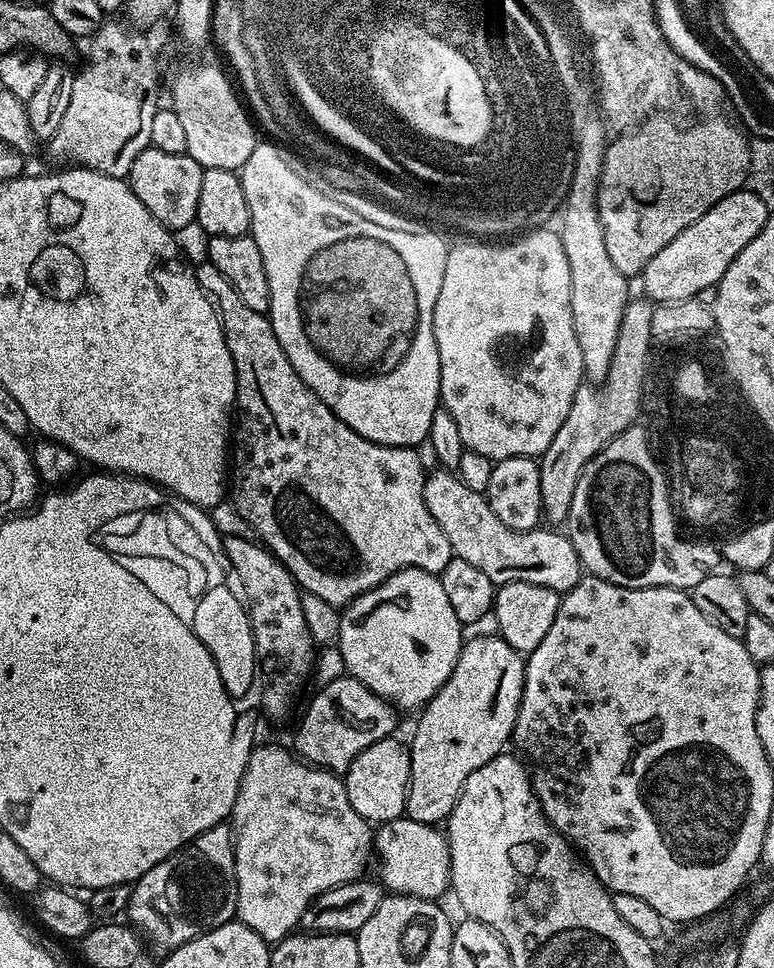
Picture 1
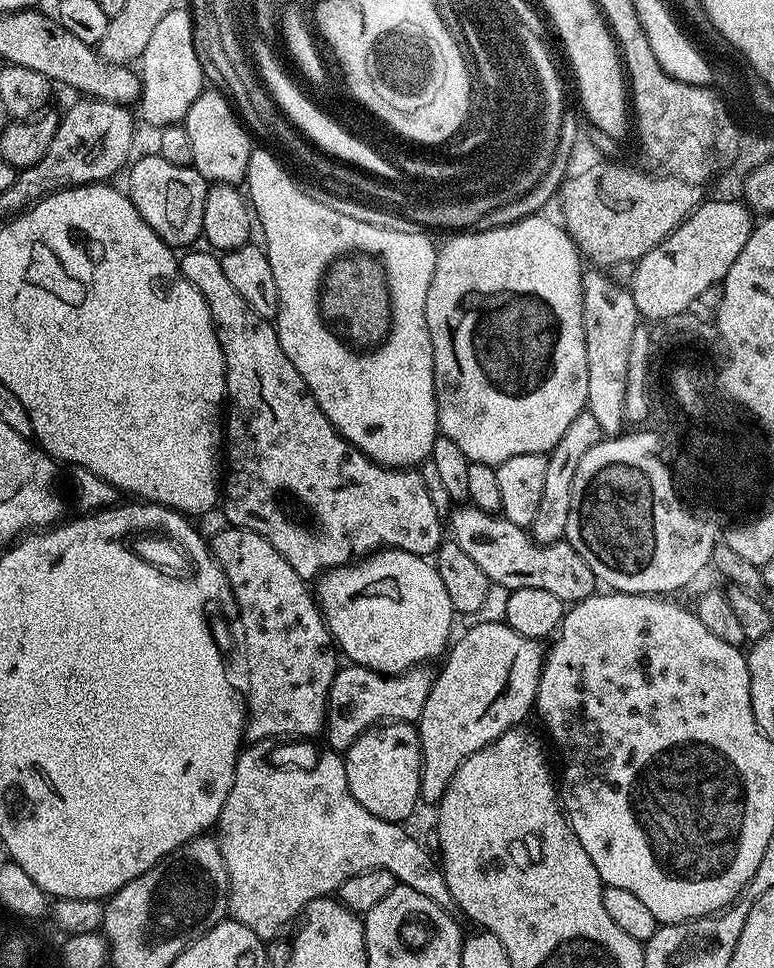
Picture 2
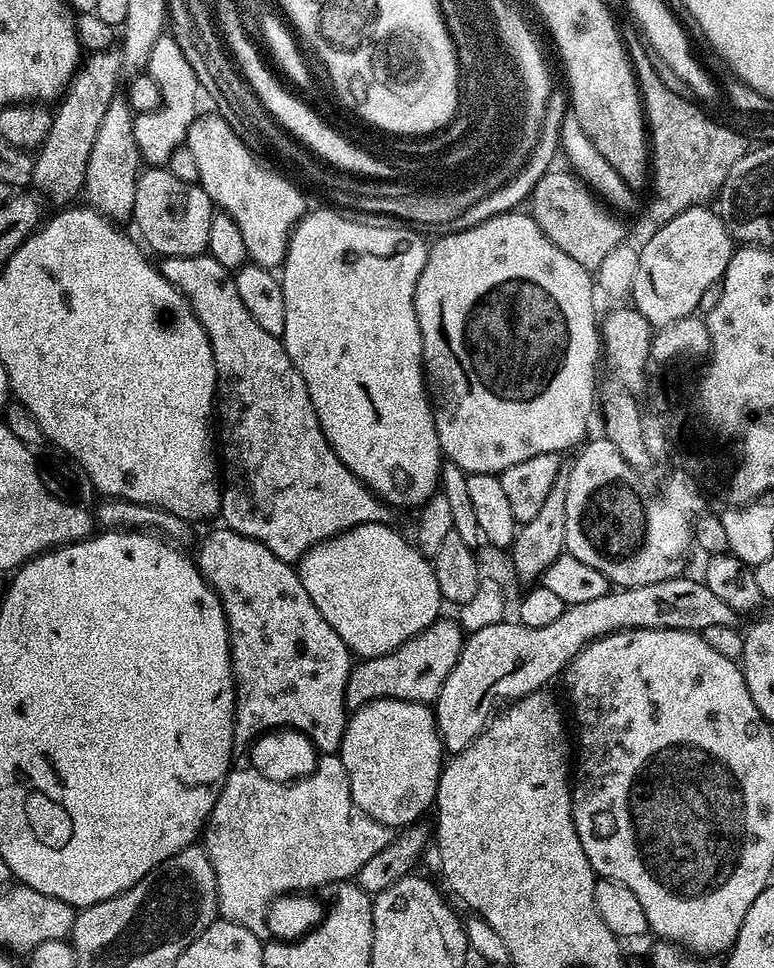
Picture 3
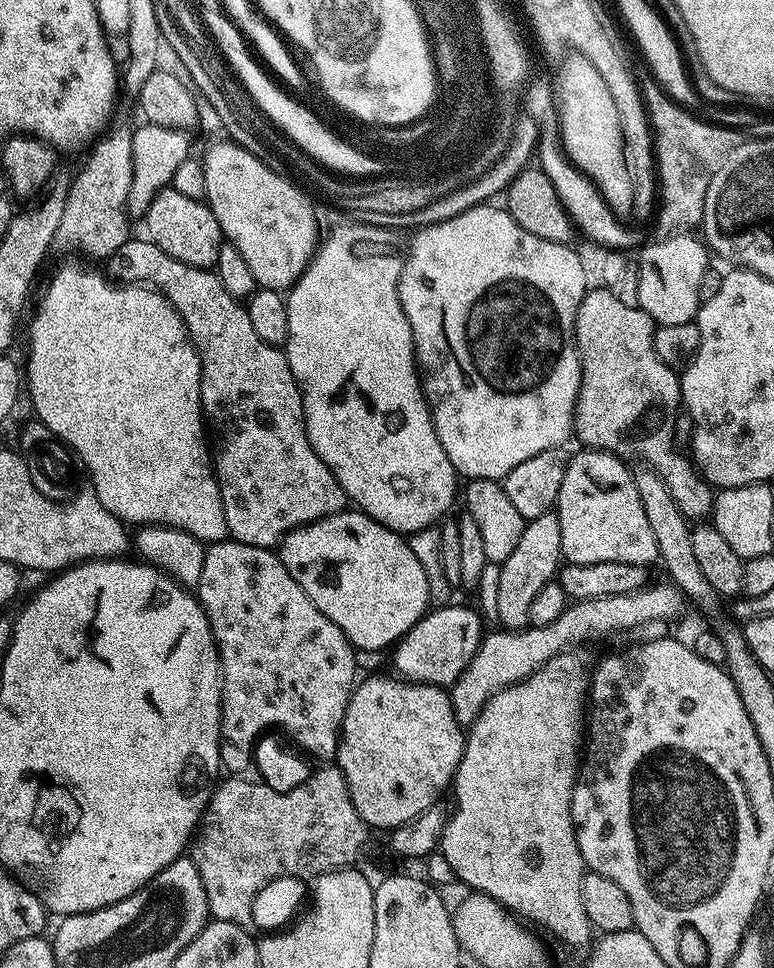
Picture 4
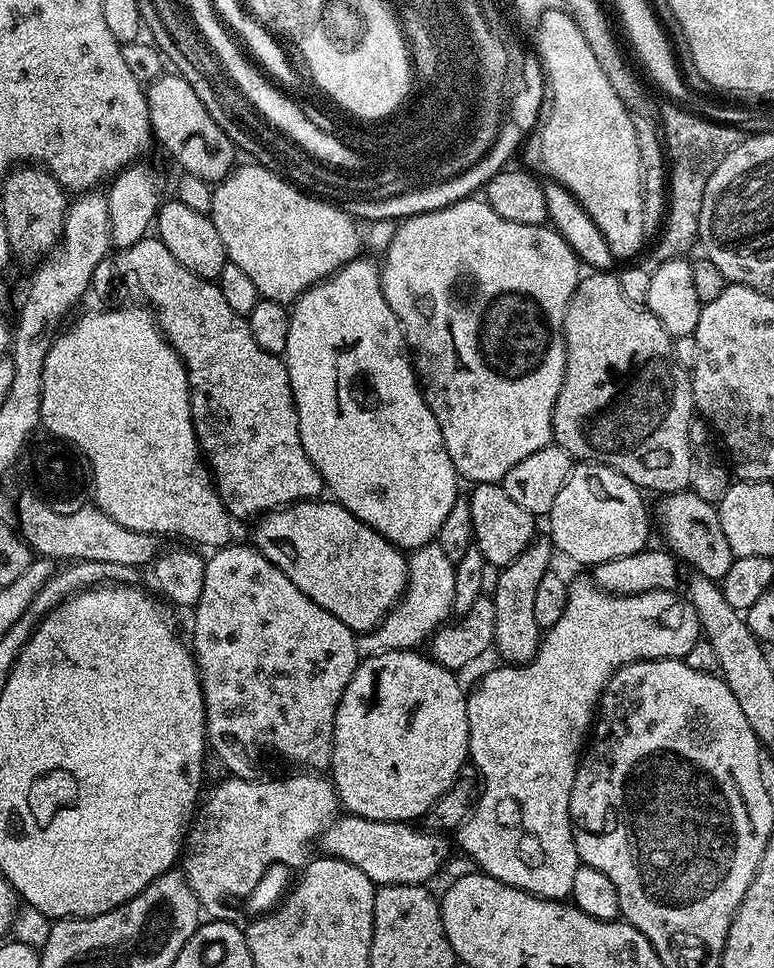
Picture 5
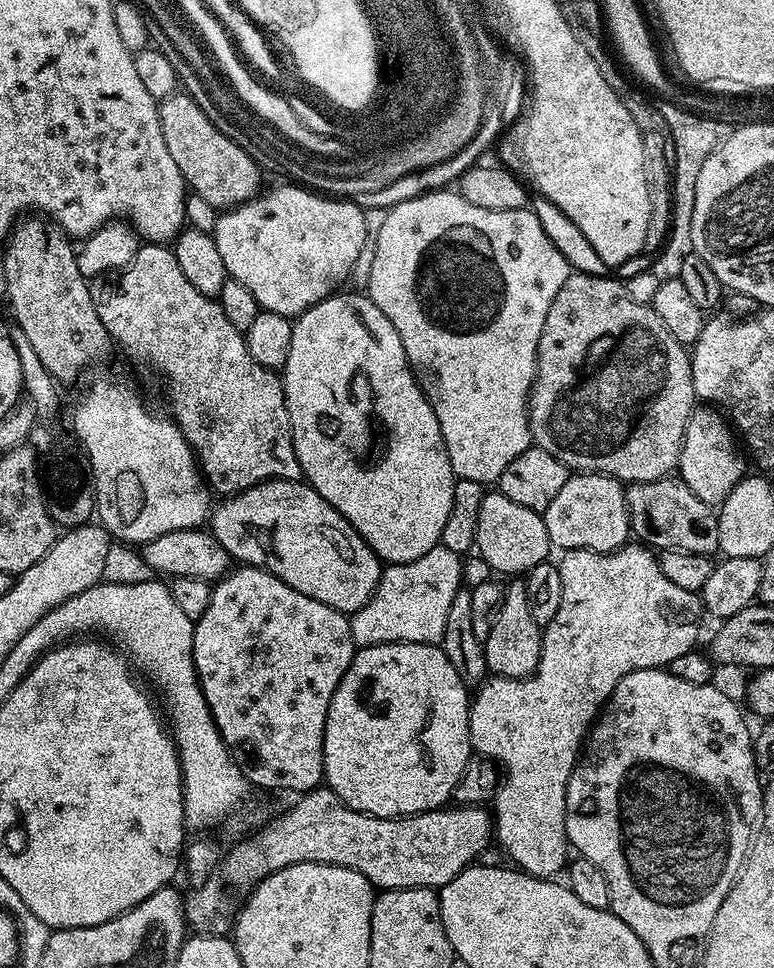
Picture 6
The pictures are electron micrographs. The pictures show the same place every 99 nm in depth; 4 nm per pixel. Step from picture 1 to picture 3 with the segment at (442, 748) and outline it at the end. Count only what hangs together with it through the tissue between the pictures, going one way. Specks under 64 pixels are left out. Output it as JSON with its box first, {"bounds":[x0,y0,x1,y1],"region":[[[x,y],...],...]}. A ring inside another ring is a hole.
{"bounds":[434,574,742,754],"region":[[[688,574],[674,578],[666,578],[662,582],[650,582],[650,586],[634,586],[633,588],[616,588],[602,598],[594,598],[590,602],[578,602],[565,607],[562,618],[550,622],[550,626],[531,628],[519,622],[505,622],[486,626],[483,630],[467,633],[462,654],[458,654],[458,662],[454,662],[454,670],[446,674],[446,682],[442,682],[442,690],[434,702],[436,714],[436,729],[444,751],[455,754],[464,749],[476,736],[484,731],[494,715],[495,706],[499,700],[511,702],[521,700],[531,692],[539,692],[545,687],[547,680],[561,675],[568,663],[586,647],[591,640],[599,636],[609,636],[612,632],[624,632],[627,628],[673,628],[687,632],[703,633],[710,626],[737,627],[742,620],[741,613],[735,612],[722,598],[717,598],[706,586],[703,579],[691,580]]]}

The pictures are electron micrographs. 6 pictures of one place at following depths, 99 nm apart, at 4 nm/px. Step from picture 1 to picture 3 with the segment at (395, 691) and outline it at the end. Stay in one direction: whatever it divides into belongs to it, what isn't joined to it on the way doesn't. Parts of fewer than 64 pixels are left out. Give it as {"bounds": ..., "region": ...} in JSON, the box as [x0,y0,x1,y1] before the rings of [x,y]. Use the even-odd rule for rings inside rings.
{"bounds":[298,522,442,658],"region":[[[388,522],[359,524],[315,544],[298,561],[300,581],[302,586],[306,586],[306,594],[310,594],[310,602],[314,602],[314,606],[318,606],[318,614],[334,626],[334,634],[346,642],[349,652],[360,658],[394,651],[442,616],[438,578],[432,569],[432,560],[424,556],[409,537],[407,540],[390,525]]]}

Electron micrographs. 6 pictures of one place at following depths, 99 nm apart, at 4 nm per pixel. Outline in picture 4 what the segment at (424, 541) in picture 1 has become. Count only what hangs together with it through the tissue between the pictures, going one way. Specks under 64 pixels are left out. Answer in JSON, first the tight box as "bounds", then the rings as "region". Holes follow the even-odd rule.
{"bounds":[106,238,349,549],"region":[[[129,238],[115,255],[109,257],[106,266],[112,270],[125,270],[130,275],[127,277],[143,280],[147,287],[163,294],[174,310],[178,310],[192,345],[196,347],[200,359],[200,405],[214,445],[214,471],[220,483],[229,537],[250,546],[275,549],[285,533],[335,512],[345,511],[349,503],[347,494],[326,462],[322,462],[310,446],[302,394],[288,365],[287,355],[277,345],[267,344],[258,338],[254,325],[250,323],[247,307],[235,300],[226,286],[222,286],[215,271],[186,266],[186,262],[170,258],[166,250],[147,238]]]}

